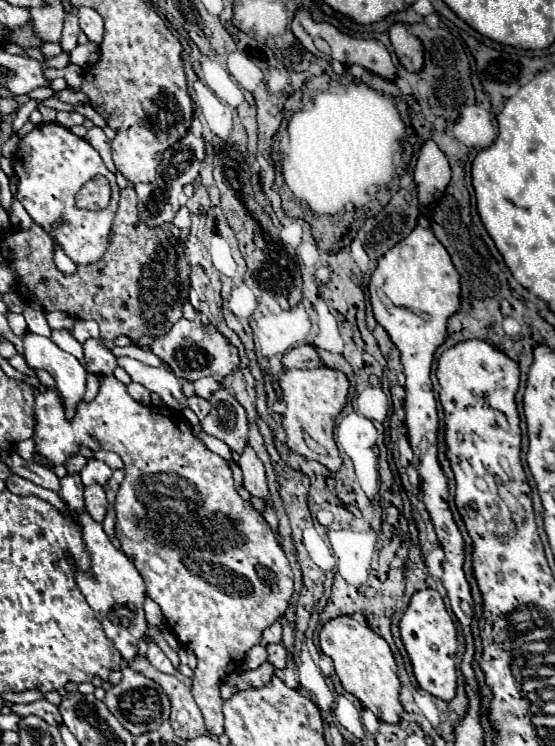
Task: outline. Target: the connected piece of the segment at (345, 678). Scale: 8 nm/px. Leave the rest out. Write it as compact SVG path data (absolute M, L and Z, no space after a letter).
M340 616L322 626L320 648L334 660L336 674L346 692L354 694L364 708L372 710L382 722L398 724L404 708L400 704L400 678L398 666L390 646L370 626L356 622L350 616Z

